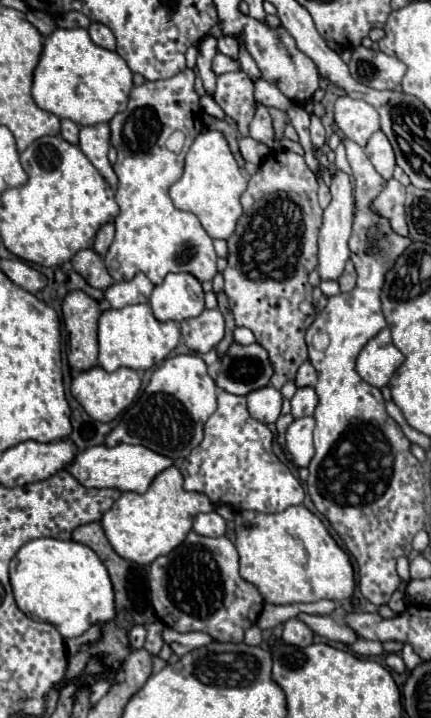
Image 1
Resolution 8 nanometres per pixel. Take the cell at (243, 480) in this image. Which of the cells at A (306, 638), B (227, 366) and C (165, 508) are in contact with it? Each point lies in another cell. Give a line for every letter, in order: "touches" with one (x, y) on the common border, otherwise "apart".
A: apart
B: touches (231, 392)
C: touches (194, 490)

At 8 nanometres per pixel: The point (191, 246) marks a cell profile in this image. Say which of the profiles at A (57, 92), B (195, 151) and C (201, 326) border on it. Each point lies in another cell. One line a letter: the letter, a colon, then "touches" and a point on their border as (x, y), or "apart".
A: touches (126, 105)
B: touches (188, 211)
C: apart

